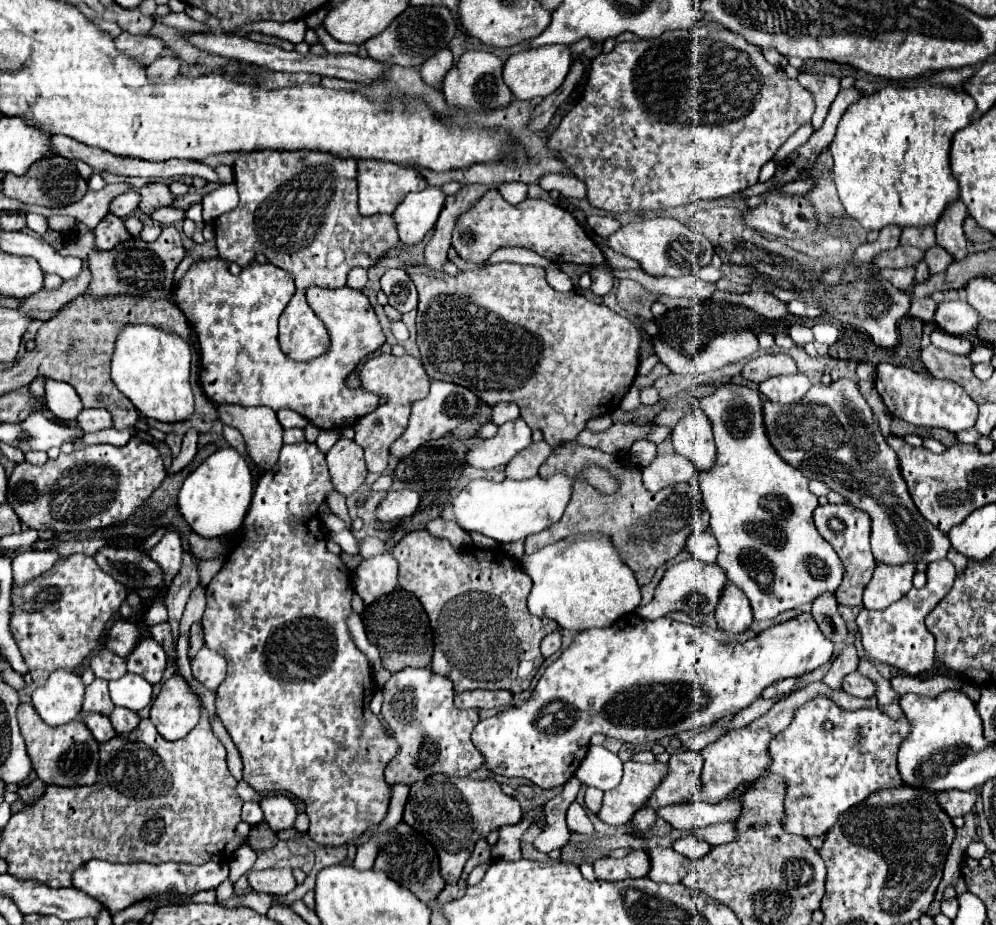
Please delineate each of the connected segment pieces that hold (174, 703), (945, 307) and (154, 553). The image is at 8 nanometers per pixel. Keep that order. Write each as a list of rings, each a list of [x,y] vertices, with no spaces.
[[[174,674],[162,684],[162,690],[152,704],[150,720],[162,738],[178,740],[198,724],[200,708],[202,702],[192,694],[188,682],[180,674]]]
[[[956,300],[956,302],[944,302],[936,310],[934,322],[948,334],[956,336],[970,336],[976,334],[976,328],[980,324],[978,312],[968,306],[966,300]]]
[[[166,532],[162,536],[162,540],[150,550],[150,556],[160,564],[162,572],[164,572],[164,580],[170,580],[176,576],[176,572],[180,570],[182,564],[182,542],[178,538],[178,534],[174,532]]]

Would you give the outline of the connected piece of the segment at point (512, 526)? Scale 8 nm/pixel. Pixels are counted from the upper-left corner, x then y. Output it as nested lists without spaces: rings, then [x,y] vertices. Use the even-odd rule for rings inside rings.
[[[552,474],[552,478],[534,476],[528,480],[472,480],[464,490],[452,498],[456,522],[466,532],[480,532],[498,544],[524,540],[530,534],[542,532],[560,520],[570,502],[574,478],[566,474]]]

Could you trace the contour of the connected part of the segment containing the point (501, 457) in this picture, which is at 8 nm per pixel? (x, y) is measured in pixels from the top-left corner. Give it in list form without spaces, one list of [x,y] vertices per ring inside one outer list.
[[[518,418],[502,424],[494,438],[484,440],[478,446],[472,446],[466,454],[466,462],[482,470],[492,470],[508,464],[516,456],[516,452],[524,450],[530,444],[532,430],[526,426],[522,418]]]

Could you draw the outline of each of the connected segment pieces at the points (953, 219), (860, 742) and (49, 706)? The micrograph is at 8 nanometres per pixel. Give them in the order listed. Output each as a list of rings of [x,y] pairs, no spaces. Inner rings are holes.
[[[958,200],[954,202],[938,220],[936,228],[936,244],[942,246],[948,254],[952,254],[954,260],[962,260],[970,254],[968,240],[962,232],[962,224],[966,218],[966,206]]]
[[[814,696],[802,708],[798,708],[792,724],[770,742],[772,764],[766,772],[766,774],[782,776],[788,782],[786,800],[784,800],[786,830],[800,836],[822,836],[836,822],[840,812],[846,812],[850,806],[860,804],[872,792],[878,792],[882,788],[898,788],[902,784],[902,778],[898,774],[896,754],[908,730],[910,724],[904,716],[900,716],[900,720],[892,720],[886,714],[882,714],[878,708],[854,710],[854,712],[842,710],[828,696]],[[824,720],[832,722],[832,730],[824,730],[822,726]]]
[[[56,670],[50,674],[44,686],[32,694],[32,706],[48,726],[62,726],[72,718],[78,718],[82,708],[84,682],[78,674]]]

